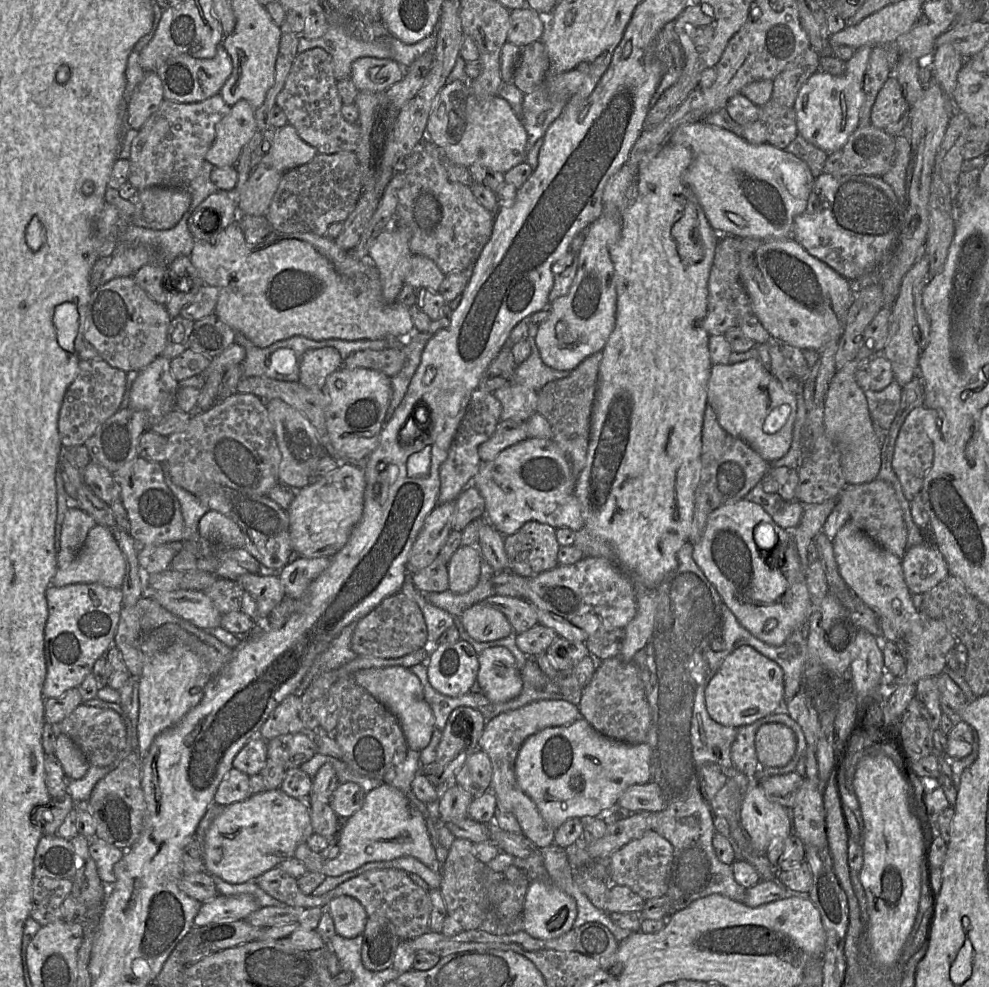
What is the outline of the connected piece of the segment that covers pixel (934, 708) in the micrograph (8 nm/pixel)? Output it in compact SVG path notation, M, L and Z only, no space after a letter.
M937 677L924 678L916 684L915 698L918 701L921 717L928 723L931 731L940 728L942 709Z

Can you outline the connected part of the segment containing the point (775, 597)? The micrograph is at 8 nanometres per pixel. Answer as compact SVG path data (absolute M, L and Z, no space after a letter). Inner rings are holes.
M741 499L732 504L720 506L711 512L701 539L693 546L695 563L715 587L724 604L753 636L772 646L783 645L794 632L803 628L813 608L807 584L796 581L795 578L787 578L787 573L782 572L788 544L792 544L792 547L797 550L792 532L778 526L761 505ZM761 524L769 524L779 532L784 556L777 555L777 552L773 551L775 547L769 551L759 548L754 533L757 526Z

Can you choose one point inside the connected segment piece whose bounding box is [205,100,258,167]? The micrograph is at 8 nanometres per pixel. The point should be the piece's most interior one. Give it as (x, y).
(234, 131)

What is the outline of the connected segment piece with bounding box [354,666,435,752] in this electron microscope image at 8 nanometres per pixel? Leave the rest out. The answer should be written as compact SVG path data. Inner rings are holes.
M402 666L366 668L356 671L354 679L356 684L363 687L397 717L410 749L421 752L428 746L435 730L435 717L424 698L419 678L409 668Z

